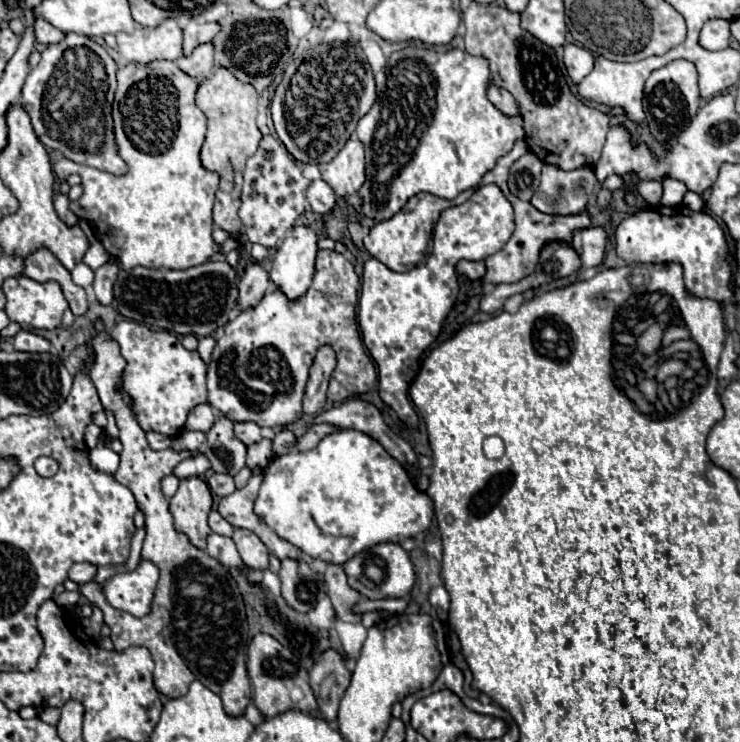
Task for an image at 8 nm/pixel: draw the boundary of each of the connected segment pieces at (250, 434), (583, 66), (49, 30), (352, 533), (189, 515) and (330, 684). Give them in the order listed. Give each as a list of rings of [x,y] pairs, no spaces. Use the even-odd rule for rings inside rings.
[[[237,422],[235,424],[235,436],[245,444],[245,446],[251,446],[255,442],[259,442],[263,436],[261,436],[261,428],[257,424],[251,424],[251,422]]]
[[[565,44],[563,48],[565,48],[565,54],[563,54],[565,68],[571,80],[579,84],[593,70],[593,54],[587,48],[577,44]]]
[[[43,18],[35,20],[35,36],[37,36],[37,42],[41,44],[57,44],[59,40],[65,38],[65,34],[59,28],[55,28],[53,24],[49,24]]]
[[[343,428],[323,436],[323,440],[309,452],[295,452],[273,458],[271,464],[265,468],[265,480],[255,500],[255,514],[279,538],[291,542],[311,558],[321,558],[331,564],[343,564],[375,544],[397,544],[403,538],[413,538],[425,532],[433,518],[433,502],[427,494],[419,492],[411,484],[411,478],[405,474],[403,466],[393,456],[389,456],[375,438],[359,430]]]
[[[201,478],[181,480],[177,494],[169,500],[175,530],[183,532],[199,550],[205,550],[205,540],[211,534],[211,528],[207,526],[211,504],[211,490]]]
[[[335,650],[323,652],[309,672],[309,684],[315,692],[319,712],[325,720],[333,722],[337,718],[339,702],[349,682],[351,672],[345,668],[345,660]]]

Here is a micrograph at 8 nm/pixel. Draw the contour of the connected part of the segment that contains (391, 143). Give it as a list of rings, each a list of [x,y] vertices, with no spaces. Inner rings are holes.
[[[407,46],[399,52],[393,52],[387,60],[387,66],[381,70],[379,76],[375,76],[377,82],[377,100],[375,100],[375,108],[371,108],[371,112],[367,112],[367,116],[363,116],[363,120],[359,120],[357,124],[357,138],[361,140],[361,144],[365,146],[365,184],[359,190],[359,196],[363,200],[363,214],[367,218],[373,218],[377,222],[389,220],[391,216],[395,216],[411,196],[419,194],[419,192],[429,192],[433,196],[445,198],[445,200],[453,200],[459,192],[475,188],[481,184],[481,178],[485,172],[489,172],[495,162],[505,156],[513,144],[517,140],[523,138],[523,120],[513,120],[511,116],[499,112],[489,100],[487,100],[487,82],[489,82],[489,64],[483,56],[471,56],[465,50],[447,50],[447,52],[435,52],[429,48],[417,48],[417,46]]]

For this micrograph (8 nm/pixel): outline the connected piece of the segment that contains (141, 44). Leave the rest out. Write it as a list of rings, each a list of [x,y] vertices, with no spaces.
[[[173,20],[155,28],[137,28],[133,34],[117,34],[117,46],[125,60],[149,64],[153,60],[177,60],[183,56],[183,32]]]

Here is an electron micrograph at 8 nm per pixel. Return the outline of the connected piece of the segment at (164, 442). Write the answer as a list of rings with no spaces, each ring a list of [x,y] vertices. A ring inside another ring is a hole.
[[[157,432],[147,434],[147,440],[149,440],[149,446],[151,446],[153,450],[165,450],[165,448],[171,446],[171,438],[167,438],[167,436],[163,436],[163,434],[157,434]]]

